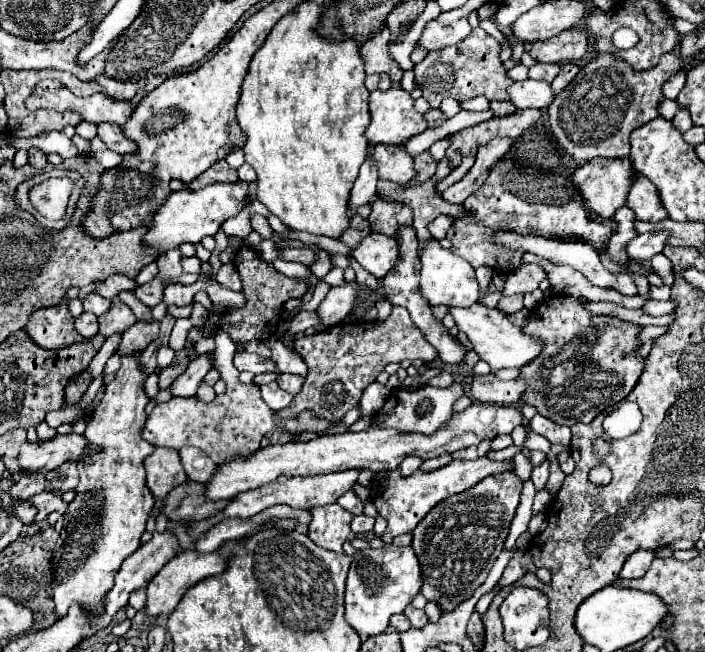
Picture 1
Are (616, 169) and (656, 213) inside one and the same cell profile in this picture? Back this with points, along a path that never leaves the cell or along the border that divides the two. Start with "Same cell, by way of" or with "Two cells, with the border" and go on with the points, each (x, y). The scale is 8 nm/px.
Two cells, with the border (626, 205), (631, 185), (634, 184), (634, 180), (637, 176), (637, 173)

